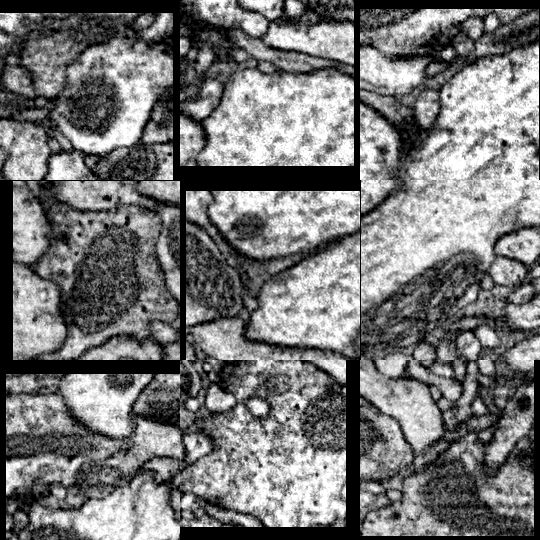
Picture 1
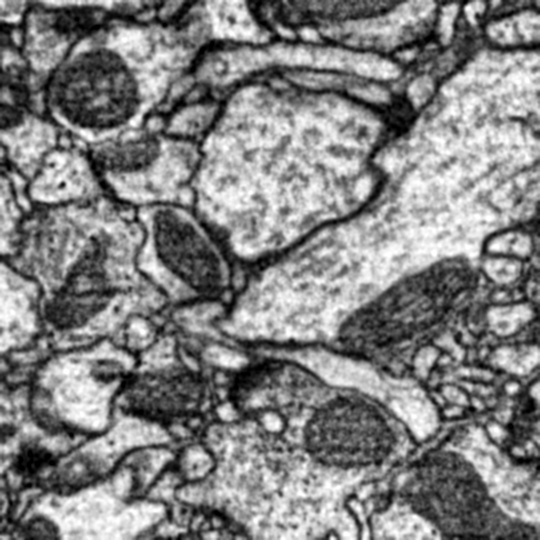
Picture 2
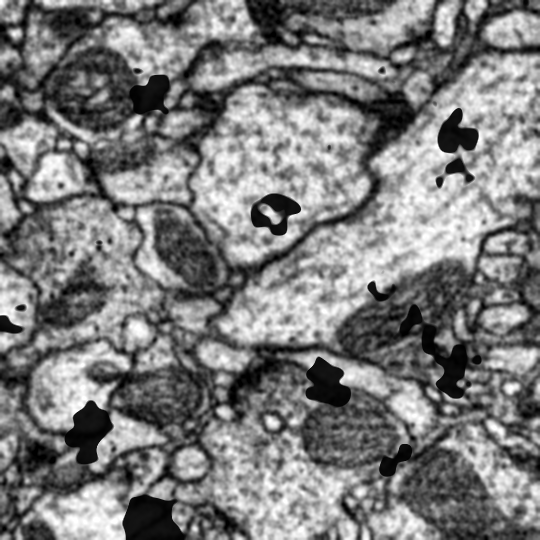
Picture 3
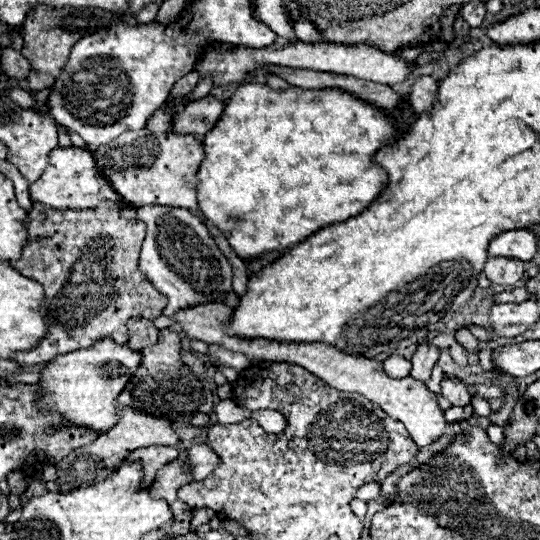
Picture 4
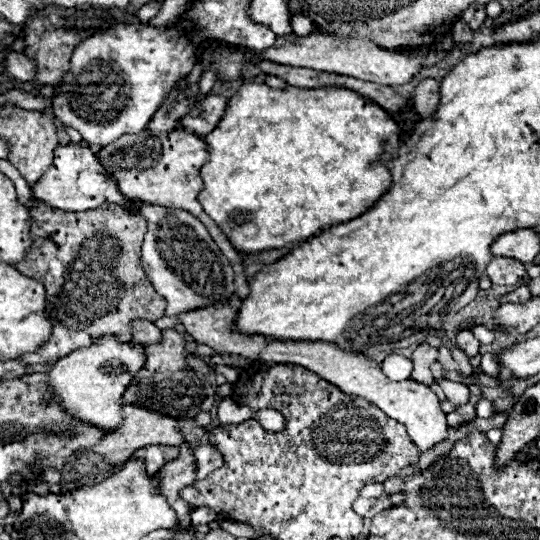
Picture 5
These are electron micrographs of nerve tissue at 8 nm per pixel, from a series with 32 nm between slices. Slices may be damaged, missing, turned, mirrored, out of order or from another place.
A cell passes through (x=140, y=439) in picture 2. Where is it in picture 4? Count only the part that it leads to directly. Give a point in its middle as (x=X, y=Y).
(x=136, y=430)

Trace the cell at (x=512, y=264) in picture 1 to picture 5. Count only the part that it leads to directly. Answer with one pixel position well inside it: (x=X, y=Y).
(x=507, y=273)

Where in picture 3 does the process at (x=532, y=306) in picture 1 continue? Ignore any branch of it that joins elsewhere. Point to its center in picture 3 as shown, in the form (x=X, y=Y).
(x=502, y=321)

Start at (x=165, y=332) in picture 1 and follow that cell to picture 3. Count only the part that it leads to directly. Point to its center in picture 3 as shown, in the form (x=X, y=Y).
(x=140, y=332)

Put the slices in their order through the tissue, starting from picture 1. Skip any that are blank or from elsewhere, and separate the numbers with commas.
1, 5, 4, 2, 3

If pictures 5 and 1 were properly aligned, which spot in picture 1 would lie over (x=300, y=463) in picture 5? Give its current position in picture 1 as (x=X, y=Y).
(x=286, y=450)

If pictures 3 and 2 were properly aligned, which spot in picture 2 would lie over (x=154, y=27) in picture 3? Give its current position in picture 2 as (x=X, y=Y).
(x=154, y=27)

